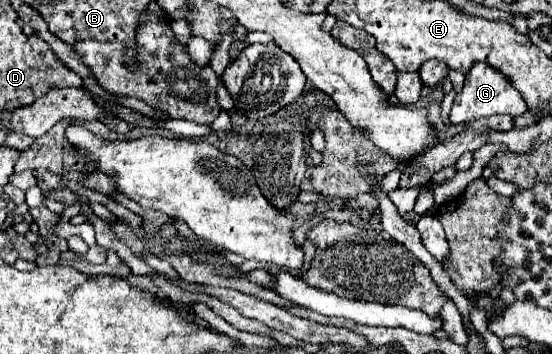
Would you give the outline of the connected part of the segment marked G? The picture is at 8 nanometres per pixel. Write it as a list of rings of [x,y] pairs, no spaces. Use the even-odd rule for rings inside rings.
[[[477,62],[471,68],[471,72],[465,76],[463,90],[455,96],[449,120],[451,124],[465,124],[465,122],[473,122],[477,118],[495,116],[495,114],[509,114],[517,118],[517,116],[523,116],[527,110],[529,106],[525,104],[523,96],[517,94],[517,90],[507,82],[507,78],[501,76],[501,72],[491,70],[491,66],[485,66],[483,62]]]

